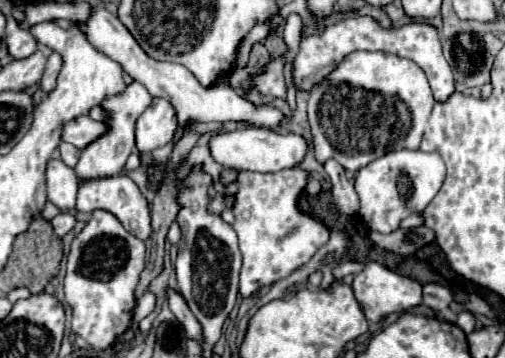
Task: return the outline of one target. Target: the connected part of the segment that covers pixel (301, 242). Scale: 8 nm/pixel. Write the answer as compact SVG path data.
M299 167L289 173L241 171L237 181L239 191L233 205L233 229L239 235L239 249L243 253L239 293L241 297L249 297L261 287L271 287L275 281L289 277L295 269L309 263L309 259L327 243L329 231L323 223L297 209L297 197L307 183L307 173Z

